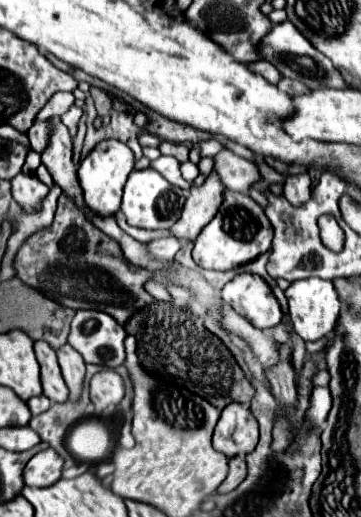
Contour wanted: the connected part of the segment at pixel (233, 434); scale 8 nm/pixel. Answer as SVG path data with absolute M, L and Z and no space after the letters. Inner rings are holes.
M228 405L214 429L212 447L224 453L228 459L236 455L248 455L258 443L258 421L246 405Z

